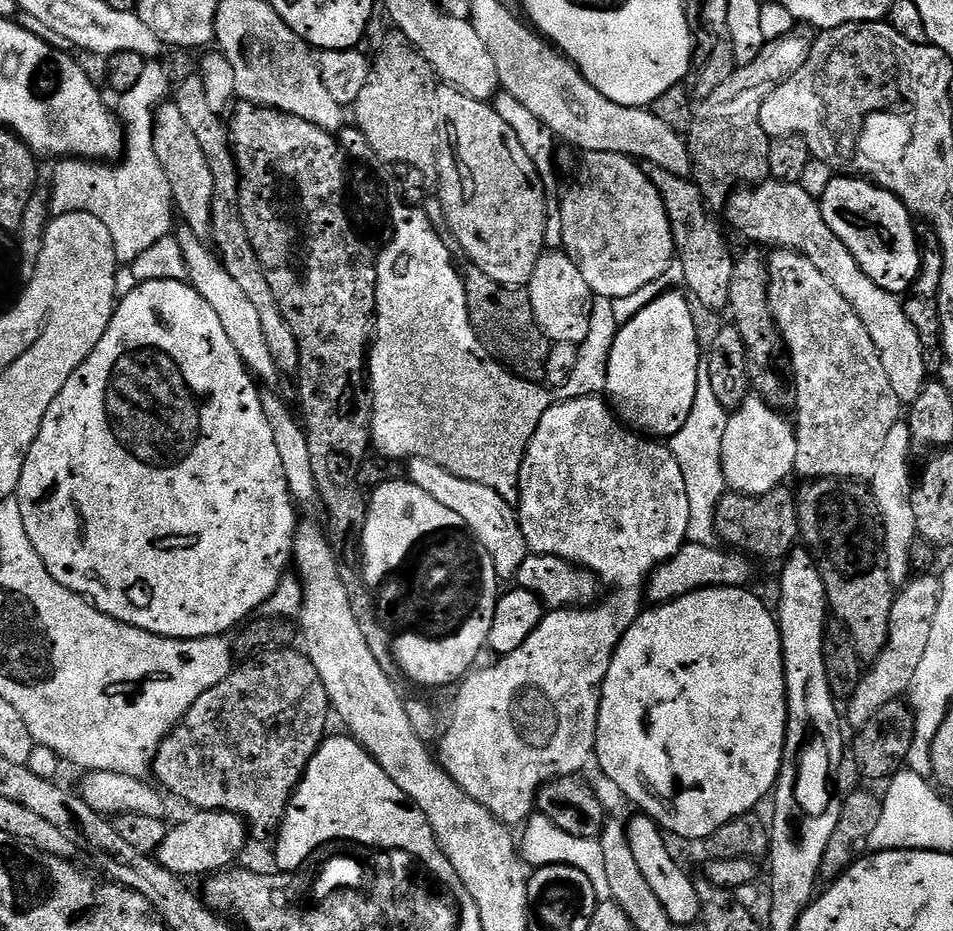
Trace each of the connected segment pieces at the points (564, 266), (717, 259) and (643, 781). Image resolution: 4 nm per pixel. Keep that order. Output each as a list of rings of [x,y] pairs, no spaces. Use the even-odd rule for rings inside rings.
[[[545,251],[534,266],[532,277],[526,285],[526,295],[538,326],[552,344],[570,342],[580,345],[590,330],[590,293],[586,278],[578,274],[578,266],[568,257],[567,252]]]
[[[652,168],[650,179],[668,215],[672,231],[672,246],[678,253],[680,272],[684,275],[685,286],[683,287],[689,293],[692,291],[696,295],[697,305],[700,303],[702,307],[709,308],[712,312],[718,311],[719,308],[720,311],[727,309],[734,252],[728,249],[728,244],[724,241],[719,226],[712,221],[712,216],[708,213],[709,205],[700,195],[700,189],[691,179],[675,176],[661,168]]]
[[[743,587],[743,588],[703,588],[703,589],[702,589],[702,590],[698,590],[698,591],[697,591],[697,592],[691,592],[691,593],[690,593],[690,594],[686,594],[686,595],[685,595],[685,596],[683,596],[683,597],[682,597],[682,598],[678,598],[678,599],[677,599],[677,600],[672,600],[672,601],[671,601],[671,602],[670,602],[670,603],[669,603],[669,604],[662,604],[662,605],[659,605],[659,606],[652,606],[652,607],[649,607],[649,608],[648,608],[648,609],[647,609],[647,610],[644,610],[644,611],[641,611],[641,614],[640,614],[640,617],[639,617],[639,618],[637,618],[637,620],[636,620],[636,621],[635,621],[635,622],[634,622],[634,626],[630,626],[630,630],[626,630],[626,634],[625,634],[625,635],[624,635],[624,636],[623,636],[623,638],[621,638],[621,639],[620,639],[620,641],[619,641],[619,642],[618,642],[618,646],[617,646],[617,647],[616,647],[616,653],[615,653],[615,654],[614,654],[614,658],[613,658],[613,659],[612,659],[612,661],[611,661],[611,662],[610,662],[610,670],[609,670],[609,671],[608,671],[608,673],[607,673],[607,674],[606,674],[606,678],[605,678],[605,679],[604,679],[604,681],[603,681],[603,682],[602,682],[602,686],[601,686],[601,687],[600,687],[600,709],[599,709],[599,710],[598,710],[598,724],[597,724],[597,726],[596,726],[596,751],[595,751],[595,753],[594,753],[594,760],[595,760],[595,763],[597,763],[597,762],[598,762],[598,763],[600,763],[600,768],[601,768],[601,770],[602,770],[602,771],[604,771],[604,776],[605,776],[605,778],[606,778],[606,779],[608,779],[608,780],[609,780],[609,782],[610,782],[610,783],[612,783],[612,784],[613,784],[613,786],[614,786],[614,787],[616,787],[616,788],[617,788],[617,790],[618,790],[618,791],[620,791],[620,792],[621,792],[621,794],[622,794],[622,795],[624,795],[624,796],[625,796],[625,798],[626,798],[626,799],[628,799],[628,800],[629,800],[629,802],[630,802],[630,803],[632,803],[632,804],[637,804],[637,806],[638,806],[638,807],[640,807],[640,808],[637,808],[637,809],[639,809],[639,811],[640,811],[640,812],[641,812],[641,813],[643,813],[643,815],[645,815],[645,816],[649,816],[649,818],[651,818],[651,819],[652,819],[652,820],[653,820],[653,821],[654,821],[654,822],[655,822],[655,823],[656,823],[656,824],[659,824],[659,825],[660,825],[660,827],[661,827],[661,829],[663,829],[663,831],[664,831],[664,832],[665,832],[665,833],[668,833],[668,834],[671,834],[671,832],[673,832],[673,834],[674,834],[674,835],[676,835],[676,836],[681,836],[681,838],[682,838],[682,839],[684,839],[684,840],[697,840],[697,842],[703,842],[703,841],[705,841],[705,840],[707,840],[707,839],[708,839],[708,837],[710,837],[710,836],[712,836],[712,835],[713,835],[713,834],[715,834],[715,832],[716,832],[716,831],[717,831],[717,830],[718,830],[718,829],[719,829],[719,828],[721,828],[721,827],[722,827],[722,826],[726,826],[726,825],[727,825],[727,824],[729,824],[729,822],[731,822],[731,821],[732,821],[732,820],[737,820],[737,819],[738,819],[738,818],[739,818],[739,817],[740,817],[740,816],[747,816],[747,815],[749,815],[749,813],[751,813],[751,812],[752,812],[752,811],[753,811],[753,810],[756,810],[756,807],[758,807],[758,806],[759,806],[759,804],[760,804],[760,803],[762,803],[762,802],[763,802],[763,800],[764,800],[764,799],[766,799],[766,798],[767,798],[767,796],[768,796],[768,799],[769,799],[769,796],[770,796],[770,793],[771,793],[771,792],[772,792],[772,791],[773,791],[773,789],[775,789],[775,787],[776,787],[776,779],[778,779],[778,778],[779,778],[779,777],[780,777],[780,767],[781,767],[781,766],[782,766],[782,758],[783,758],[783,757],[784,757],[784,739],[785,739],[785,738],[786,738],[786,730],[787,730],[787,729],[788,729],[788,698],[787,698],[787,695],[788,695],[788,687],[787,687],[787,686],[786,686],[786,682],[785,682],[785,681],[784,681],[784,651],[783,651],[783,650],[782,650],[782,638],[781,638],[781,637],[780,637],[780,625],[779,625],[779,623],[778,623],[778,620],[777,620],[777,617],[776,617],[776,616],[775,616],[775,615],[774,615],[774,612],[773,612],[773,609],[772,609],[772,612],[771,612],[771,610],[770,610],[770,609],[768,609],[768,608],[767,608],[767,606],[766,606],[766,605],[764,605],[764,604],[763,604],[763,602],[762,602],[762,601],[760,601],[760,600],[759,600],[759,598],[758,598],[758,597],[756,597],[756,596],[755,596],[755,594],[754,594],[754,593],[752,593],[752,592],[748,592],[748,591],[749,591],[749,589],[748,589],[748,588],[747,588],[747,587]]]

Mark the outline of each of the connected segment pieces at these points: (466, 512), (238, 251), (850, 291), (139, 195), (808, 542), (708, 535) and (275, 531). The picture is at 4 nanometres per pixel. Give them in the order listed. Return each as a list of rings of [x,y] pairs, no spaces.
[[[411,459],[406,464],[406,476],[418,490],[426,490],[434,502],[442,502],[446,510],[454,510],[458,518],[476,538],[477,544],[490,554],[492,565],[501,581],[511,581],[515,577],[518,566],[529,556],[528,543],[520,530],[520,521],[513,505],[508,504],[490,486],[482,486],[478,482],[466,482],[466,478],[458,478],[450,474],[450,470],[442,470],[431,460]]]
[[[199,74],[188,76],[180,85],[175,85],[174,102],[178,111],[186,118],[190,130],[194,130],[194,138],[198,138],[198,146],[206,154],[210,174],[214,174],[214,194],[212,198],[212,235],[211,243],[214,252],[224,265],[226,274],[242,286],[246,298],[258,310],[258,319],[266,338],[266,347],[276,363],[277,373],[295,373],[300,367],[298,342],[294,338],[294,330],[286,326],[278,306],[274,302],[274,294],[270,294],[270,282],[266,282],[264,267],[258,262],[258,254],[254,254],[254,246],[250,242],[250,234],[246,234],[246,222],[242,222],[240,209],[240,171],[236,169],[236,159],[232,156],[232,145],[228,143],[228,130],[225,121],[214,110],[210,110],[210,102],[206,99],[204,77]]]
[[[769,179],[765,183],[749,187],[747,190],[733,191],[728,198],[726,211],[728,211],[729,222],[746,239],[753,240],[756,244],[773,244],[771,247],[776,250],[798,252],[812,262],[822,274],[826,274],[826,278],[832,283],[834,290],[838,290],[838,294],[842,294],[842,298],[856,311],[862,326],[866,328],[866,334],[880,356],[882,370],[890,382],[890,390],[894,390],[894,394],[900,399],[901,405],[911,406],[930,376],[926,362],[922,358],[922,346],[918,342],[918,334],[914,334],[914,326],[910,326],[910,322],[906,318],[901,297],[895,292],[887,292],[878,287],[856,265],[856,260],[850,254],[850,250],[846,250],[846,246],[836,237],[834,230],[830,230],[830,226],[826,226],[826,218],[820,209],[819,199],[806,194],[806,190],[799,183],[779,184],[777,180]]]
[[[160,62],[145,63],[142,75],[138,77],[138,83],[131,90],[119,93],[120,112],[118,108],[118,119],[124,129],[124,154],[119,162],[93,162],[91,160],[81,160],[79,158],[64,158],[59,161],[60,164],[52,172],[52,188],[50,187],[50,212],[52,216],[61,216],[67,212],[85,212],[86,214],[94,214],[94,218],[98,218],[98,222],[102,222],[102,226],[106,226],[106,230],[110,230],[110,238],[114,238],[114,254],[116,255],[117,265],[130,266],[134,262],[134,258],[138,258],[138,254],[145,252],[150,246],[154,246],[154,242],[158,242],[158,238],[166,238],[173,235],[172,216],[174,220],[174,205],[172,202],[172,191],[170,190],[170,182],[166,182],[166,170],[162,170],[162,162],[158,162],[158,154],[154,154],[154,114],[159,105],[165,103],[170,96],[170,84],[168,88],[168,72],[162,65],[156,64]]]
[[[809,479],[800,485],[800,492],[798,488],[794,496],[797,520],[800,523],[799,539],[810,553],[813,564],[818,566],[831,615],[850,634],[861,661],[875,661],[888,641],[890,610],[894,599],[894,585],[888,581],[888,572],[884,569],[882,559],[882,544],[877,539],[876,502],[871,491],[855,479]]]
[[[702,370],[698,374],[698,390],[694,406],[690,410],[690,418],[686,418],[686,426],[682,426],[682,430],[678,430],[678,434],[670,440],[672,453],[678,460],[678,466],[682,468],[682,478],[686,484],[686,502],[690,510],[688,540],[693,544],[712,546],[718,540],[716,527],[712,524],[712,513],[726,491],[720,451],[728,417],[729,413],[714,394],[714,386],[710,386],[710,374]]]
[[[182,280],[137,283],[136,288],[130,290],[130,294],[126,294],[126,298],[118,301],[110,318],[110,326],[106,326],[106,334],[102,334],[102,342],[98,342],[98,346],[94,346],[94,354],[90,354],[90,358],[86,358],[86,362],[82,362],[82,366],[78,366],[78,370],[74,370],[74,374],[70,374],[66,386],[62,386],[62,394],[58,394],[58,398],[54,398],[54,402],[50,402],[50,410],[46,410],[46,418],[42,418],[38,438],[34,438],[34,446],[30,446],[30,450],[26,454],[26,462],[22,466],[22,478],[18,482],[14,498],[22,510],[22,526],[26,526],[26,534],[30,538],[38,558],[42,558],[46,570],[50,570],[50,574],[63,588],[68,588],[71,592],[76,592],[85,600],[89,600],[99,612],[104,612],[118,622],[129,624],[138,630],[146,630],[155,636],[165,636],[175,640],[224,636],[228,634],[228,631],[231,633],[233,630],[239,629],[253,614],[259,613],[263,609],[260,607],[279,590],[280,579],[283,578],[284,571],[287,568],[289,571],[292,559],[292,540],[296,537],[298,527],[298,519],[296,520],[298,509],[292,495],[288,492],[286,474],[282,474],[282,461],[278,459],[278,445],[274,442],[270,422],[266,422],[260,393],[261,389],[258,387],[257,381],[242,362],[238,350],[234,350],[234,345],[230,342],[229,336],[226,335],[226,330],[222,326],[221,320],[218,319],[218,314],[214,314],[214,309],[206,302],[206,298],[202,298],[202,294],[198,294],[198,290],[194,290],[191,284]]]

